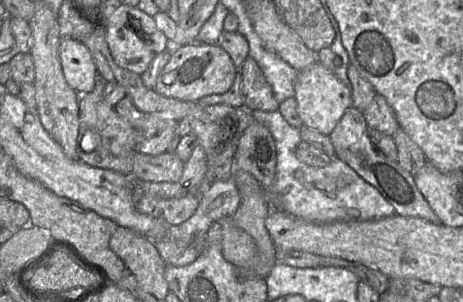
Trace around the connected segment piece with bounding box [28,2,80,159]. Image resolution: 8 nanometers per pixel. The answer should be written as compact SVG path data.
M34 2L35 14L28 22L32 32L32 46L30 54L33 58L35 68L34 86L36 89L37 110L40 121L45 130L57 141L62 147L65 154L71 159L79 159L77 149L77 137L80 125L80 117L78 110L78 95L67 82L59 56L59 45L61 40L60 25L58 23L58 14L54 14L52 10L42 2Z

